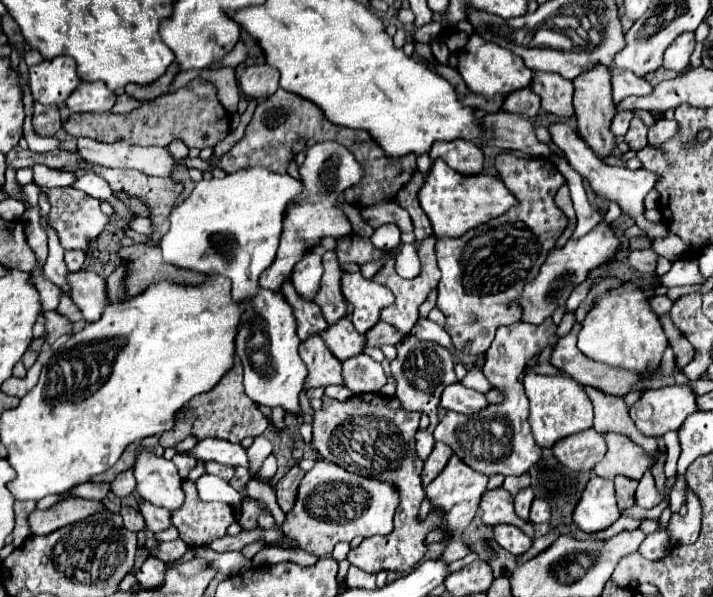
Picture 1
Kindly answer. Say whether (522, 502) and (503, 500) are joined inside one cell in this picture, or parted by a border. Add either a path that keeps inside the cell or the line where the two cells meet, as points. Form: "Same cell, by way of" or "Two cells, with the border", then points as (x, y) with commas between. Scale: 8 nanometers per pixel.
Two cells, with the border (514, 496), (514, 510), (517, 512), (517, 515), (521, 519), (524, 519), (525, 521), (530, 521)

